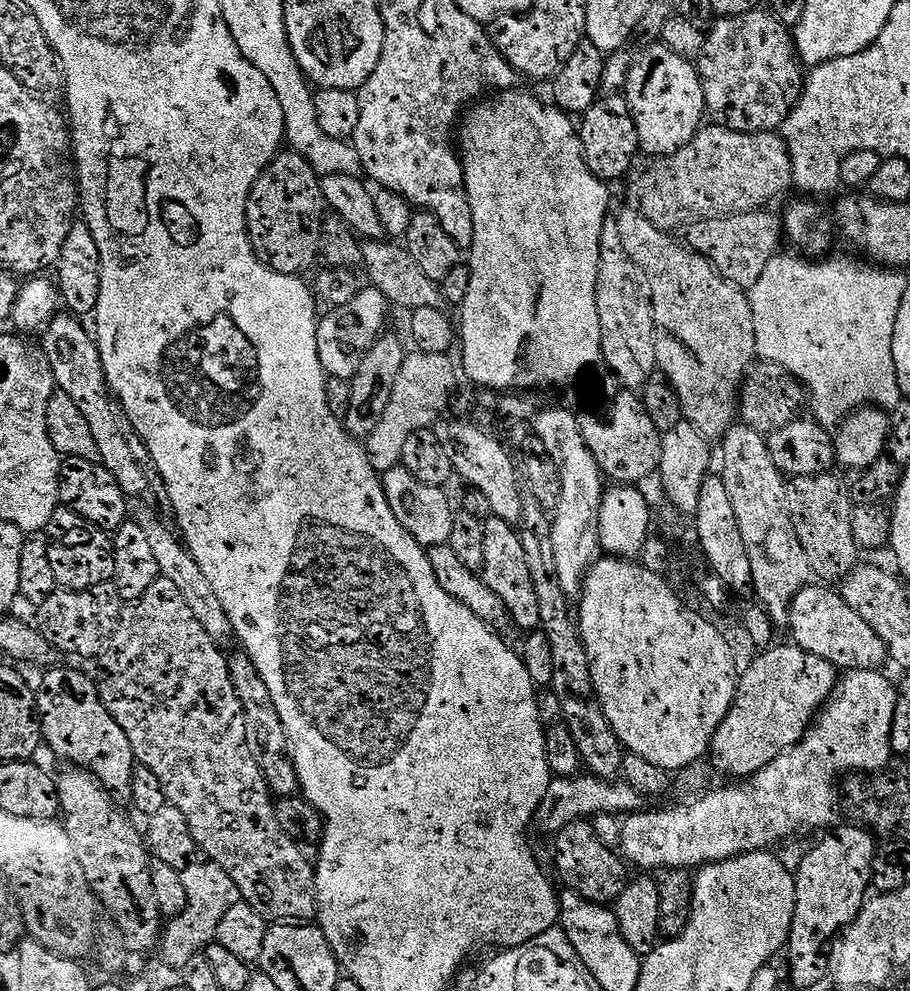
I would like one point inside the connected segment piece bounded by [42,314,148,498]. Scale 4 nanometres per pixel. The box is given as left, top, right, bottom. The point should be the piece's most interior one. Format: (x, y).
(75, 359)

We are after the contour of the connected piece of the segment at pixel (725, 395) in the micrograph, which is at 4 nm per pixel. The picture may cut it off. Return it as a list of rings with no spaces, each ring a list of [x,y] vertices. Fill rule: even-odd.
[[[632,206],[628,208],[620,216],[620,224],[618,223],[618,231],[620,233],[620,247],[623,255],[629,260],[633,260],[638,266],[642,266],[642,270],[647,274],[648,281],[652,287],[652,320],[656,324],[656,363],[659,371],[665,380],[672,385],[676,392],[677,398],[680,400],[680,410],[683,419],[689,424],[693,424],[695,428],[704,433],[709,438],[723,437],[724,433],[732,427],[738,416],[738,401],[740,399],[740,383],[744,381],[744,374],[752,367],[757,359],[756,355],[756,335],[754,334],[754,314],[752,313],[752,301],[749,293],[741,288],[738,284],[733,284],[731,280],[727,280],[719,270],[712,265],[712,261],[706,256],[701,256],[695,252],[693,248],[688,247],[687,243],[675,240],[675,235],[669,234],[665,229],[659,228],[658,225],[652,224],[640,213],[639,207]]]

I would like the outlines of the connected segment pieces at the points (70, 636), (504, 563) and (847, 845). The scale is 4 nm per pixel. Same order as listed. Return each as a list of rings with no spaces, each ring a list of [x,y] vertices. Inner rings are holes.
[[[115,583],[99,584],[86,590],[69,592],[67,590],[55,590],[39,601],[40,609],[36,612],[35,627],[40,629],[46,640],[57,650],[69,652],[72,656],[99,657],[108,646],[108,639],[114,634],[114,630],[120,621],[122,601]]]
[[[491,515],[484,520],[484,533],[486,554],[482,575],[486,586],[490,586],[490,590],[494,590],[498,598],[502,598],[513,625],[516,623],[518,627],[524,628],[523,630],[539,629],[538,590],[534,586],[534,578],[530,572],[526,550],[520,541],[519,531],[500,516]]]
[[[848,824],[845,828],[836,828],[829,836],[824,836],[808,853],[804,856],[804,861],[800,864],[800,869],[795,869],[794,875],[796,878],[796,909],[794,910],[794,918],[792,919],[792,930],[800,930],[800,950],[804,958],[812,958],[812,960],[822,960],[822,954],[829,954],[830,945],[843,933],[848,925],[852,924],[858,918],[858,914],[864,909],[864,902],[870,892],[870,885],[872,882],[872,863],[874,862],[874,854],[878,847],[878,840],[875,835],[867,827],[859,826],[855,828],[854,825]]]

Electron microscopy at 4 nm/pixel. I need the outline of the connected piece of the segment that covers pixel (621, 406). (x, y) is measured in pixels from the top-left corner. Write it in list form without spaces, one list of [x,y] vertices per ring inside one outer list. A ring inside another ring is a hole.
[[[607,374],[596,384],[592,401],[579,413],[582,438],[594,454],[601,473],[609,481],[636,486],[647,476],[655,477],[662,454],[662,433],[657,421],[644,408],[641,397],[629,390],[615,375]]]

